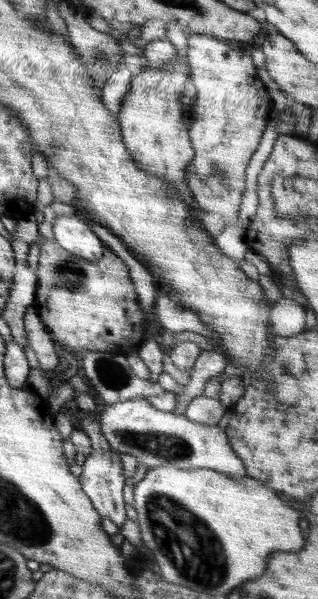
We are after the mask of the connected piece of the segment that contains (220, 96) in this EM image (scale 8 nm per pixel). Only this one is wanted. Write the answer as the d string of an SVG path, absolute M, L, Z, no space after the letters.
M194 34L188 39L187 58L190 67L189 78L195 85L197 97L194 99L193 125L188 129L194 157L186 167L186 182L201 210L220 215L225 223L229 223L238 219L241 200L246 190L246 169L267 129L267 115L271 115L269 99L265 93L265 85L257 75L258 70L253 64L248 46L233 50L228 41Z

